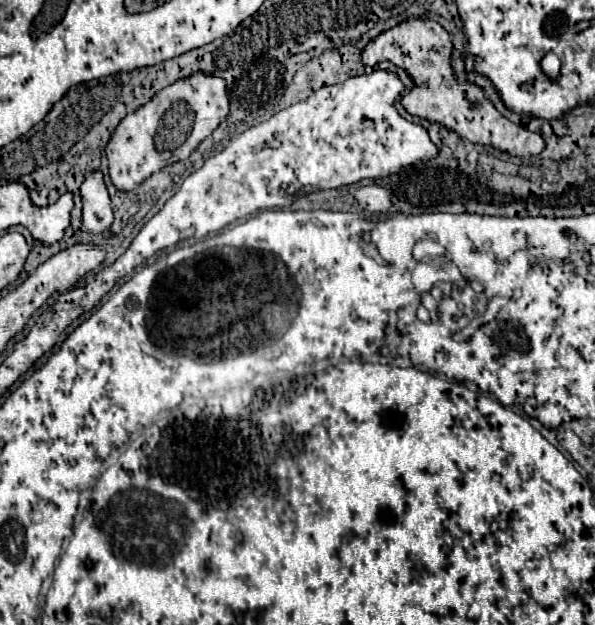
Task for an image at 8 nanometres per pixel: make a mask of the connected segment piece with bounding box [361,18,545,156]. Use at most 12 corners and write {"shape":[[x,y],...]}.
{"shape":[[411,18],[371,40],[369,66],[413,76],[411,116],[469,142],[539,154],[539,134],[509,122],[481,86],[457,80],[443,26]]}

